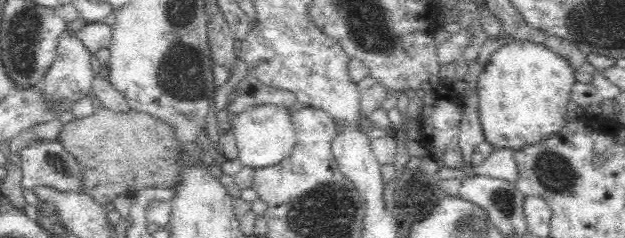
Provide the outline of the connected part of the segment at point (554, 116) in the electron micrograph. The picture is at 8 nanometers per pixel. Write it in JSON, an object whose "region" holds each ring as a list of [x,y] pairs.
{"region":[[[511,42],[501,46],[491,62],[476,76],[476,109],[478,121],[484,140],[493,150],[512,150],[513,153],[527,146],[545,142],[553,138],[566,125],[571,116],[568,110],[571,85],[575,82],[572,68],[553,54],[548,48],[538,44],[519,44]]]}

